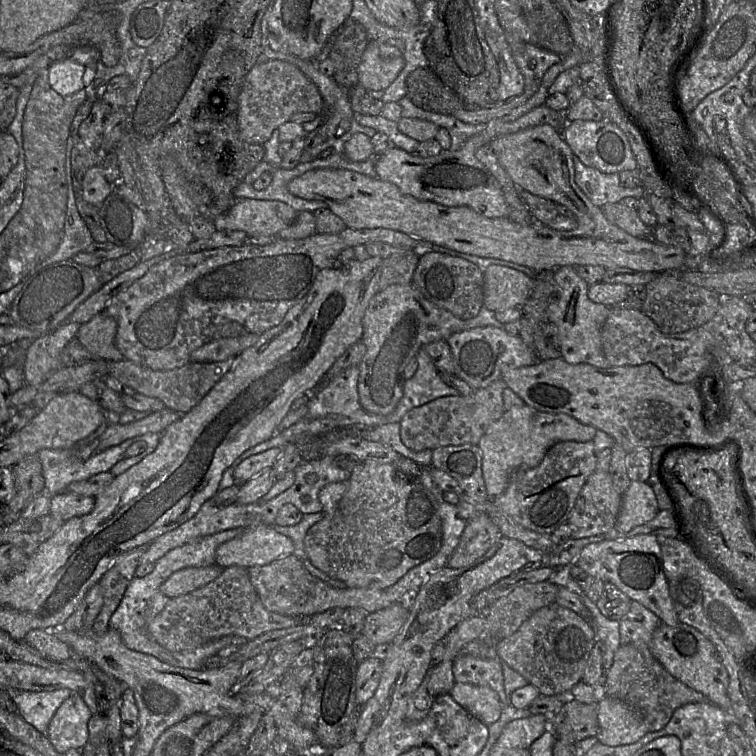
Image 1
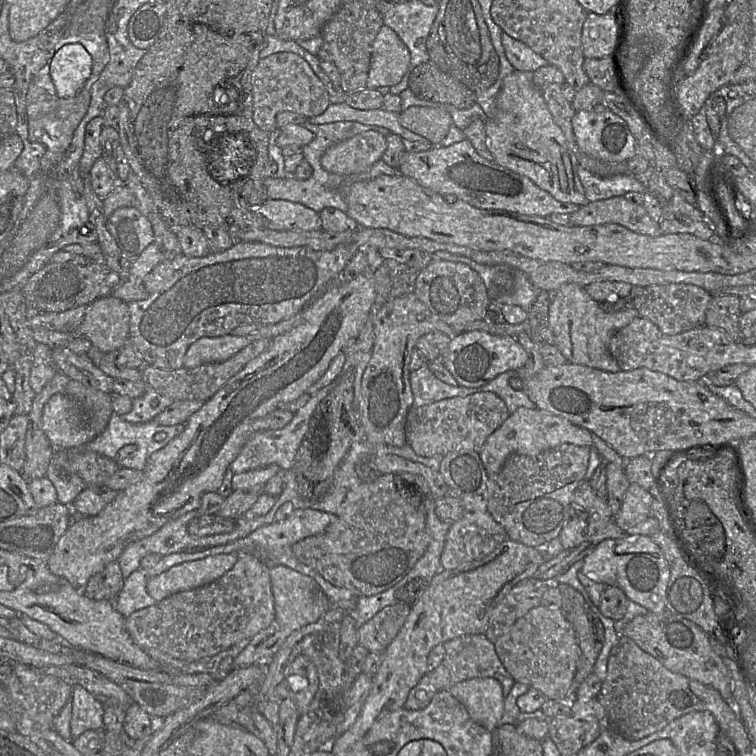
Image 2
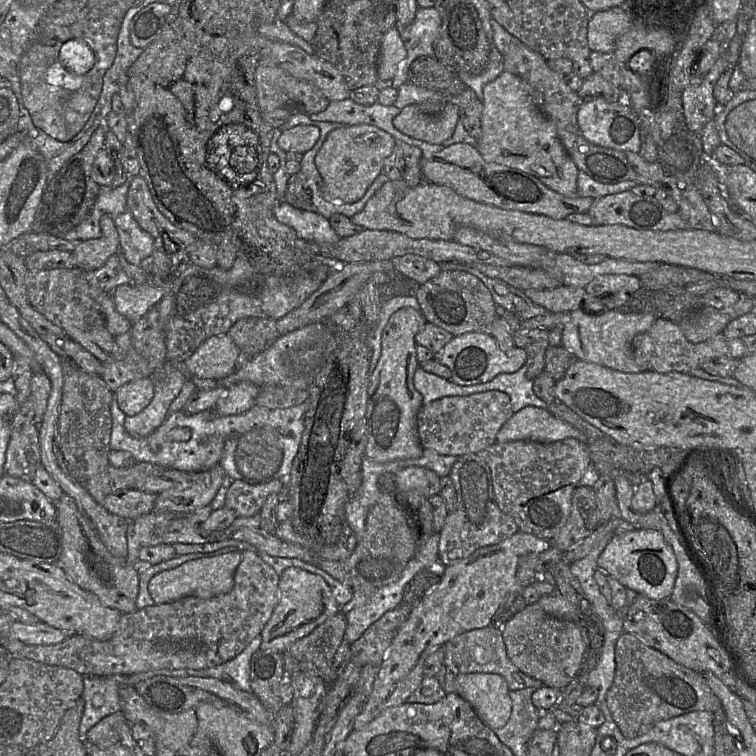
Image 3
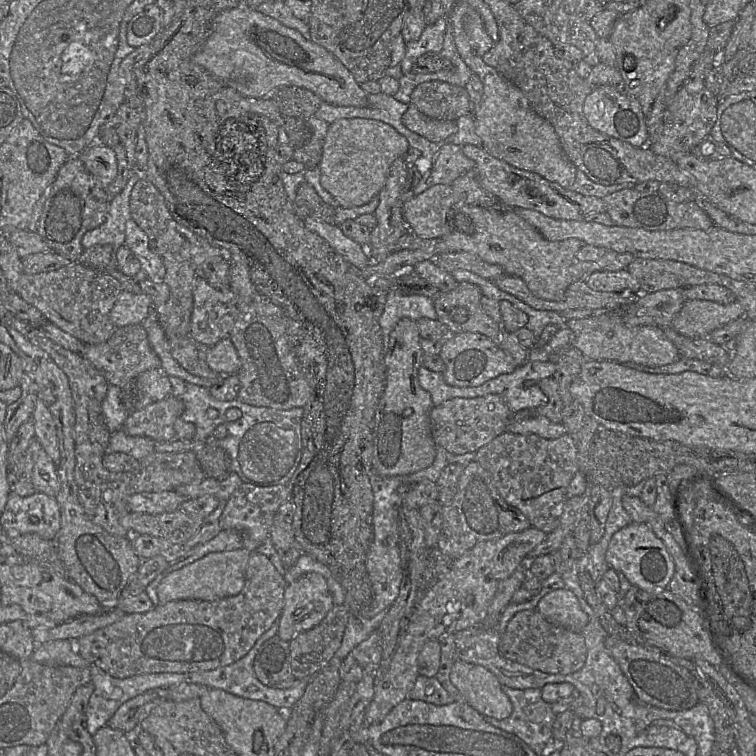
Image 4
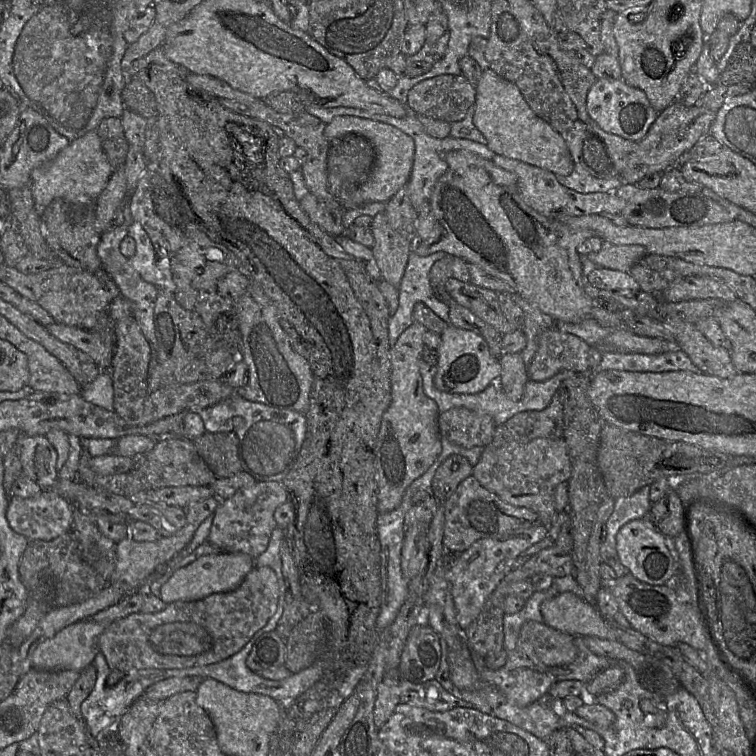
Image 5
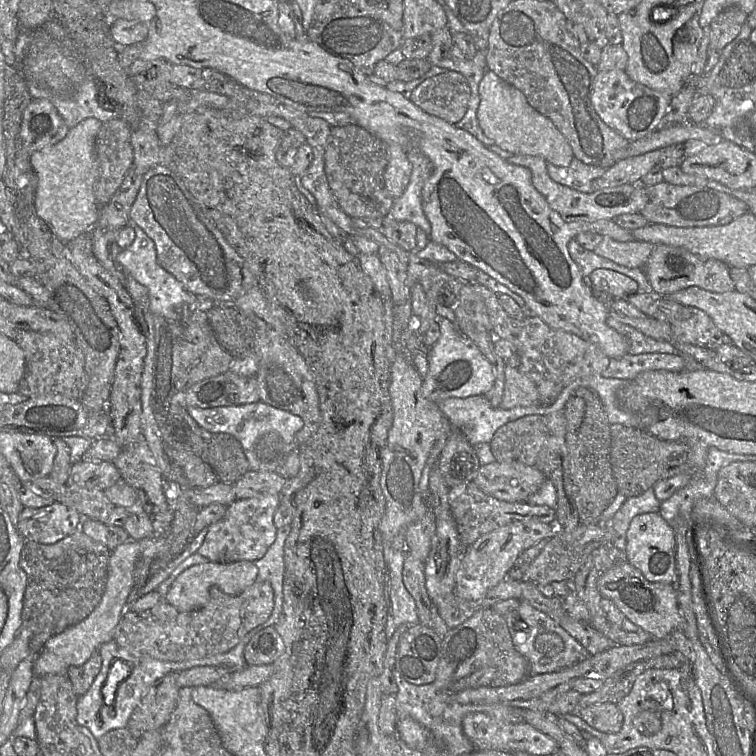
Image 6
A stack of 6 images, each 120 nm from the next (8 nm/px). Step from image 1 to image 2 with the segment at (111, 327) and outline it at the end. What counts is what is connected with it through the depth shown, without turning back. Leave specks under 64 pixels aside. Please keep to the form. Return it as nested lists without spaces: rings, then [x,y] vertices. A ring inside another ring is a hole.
[[[111,295],[88,304],[87,313],[77,328],[77,334],[87,338],[92,346],[103,353],[111,353],[129,340],[130,312],[127,303]]]

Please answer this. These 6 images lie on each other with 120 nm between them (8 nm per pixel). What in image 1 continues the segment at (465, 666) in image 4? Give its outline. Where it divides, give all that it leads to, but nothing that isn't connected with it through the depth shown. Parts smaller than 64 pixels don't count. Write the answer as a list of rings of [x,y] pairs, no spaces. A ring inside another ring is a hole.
[[[455,683],[450,695],[461,707],[486,725],[493,724],[501,716],[503,705],[498,694],[489,687]]]

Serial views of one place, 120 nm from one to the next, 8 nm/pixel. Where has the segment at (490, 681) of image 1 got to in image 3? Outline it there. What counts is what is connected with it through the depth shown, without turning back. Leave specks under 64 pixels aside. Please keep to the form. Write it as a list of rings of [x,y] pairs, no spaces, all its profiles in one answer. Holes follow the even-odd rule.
[[[490,625],[473,629],[455,636],[444,644],[445,657],[443,666],[436,675],[441,687],[448,693],[456,693],[456,678],[468,673],[496,673],[505,678],[509,691],[527,687],[540,688],[544,684],[515,666],[509,659],[499,625]]]

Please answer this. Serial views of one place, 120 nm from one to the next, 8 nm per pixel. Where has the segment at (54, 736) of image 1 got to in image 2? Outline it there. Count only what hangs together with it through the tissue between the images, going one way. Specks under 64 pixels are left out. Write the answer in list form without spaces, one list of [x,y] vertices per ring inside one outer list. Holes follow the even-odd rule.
[[[73,687],[71,703],[70,729],[73,742],[86,731],[104,728],[104,704],[84,687]]]

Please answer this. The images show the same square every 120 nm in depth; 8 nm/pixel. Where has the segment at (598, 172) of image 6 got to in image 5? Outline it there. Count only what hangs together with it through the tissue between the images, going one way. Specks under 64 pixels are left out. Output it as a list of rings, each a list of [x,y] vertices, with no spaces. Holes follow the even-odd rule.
[[[574,164],[573,171],[570,175],[555,175],[557,181],[570,189],[579,193],[592,192],[611,192],[622,186],[620,174],[610,179],[600,179],[592,176],[580,164]]]

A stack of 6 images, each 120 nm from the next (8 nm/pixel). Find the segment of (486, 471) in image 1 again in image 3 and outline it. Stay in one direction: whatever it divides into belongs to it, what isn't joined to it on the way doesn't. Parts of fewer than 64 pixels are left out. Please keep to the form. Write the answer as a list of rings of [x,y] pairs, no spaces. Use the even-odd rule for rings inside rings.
[[[526,406],[514,413],[502,426],[497,433],[496,443],[520,440],[548,444],[566,438],[588,442],[584,433],[567,422],[556,418],[548,410]]]

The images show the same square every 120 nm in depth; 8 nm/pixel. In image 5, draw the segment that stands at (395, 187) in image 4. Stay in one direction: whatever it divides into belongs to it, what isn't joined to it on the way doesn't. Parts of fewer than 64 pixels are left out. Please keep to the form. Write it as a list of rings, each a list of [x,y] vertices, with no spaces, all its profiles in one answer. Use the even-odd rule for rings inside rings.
[[[385,211],[373,217],[370,230],[374,237],[371,249],[382,279],[398,288],[414,244],[391,227]]]

